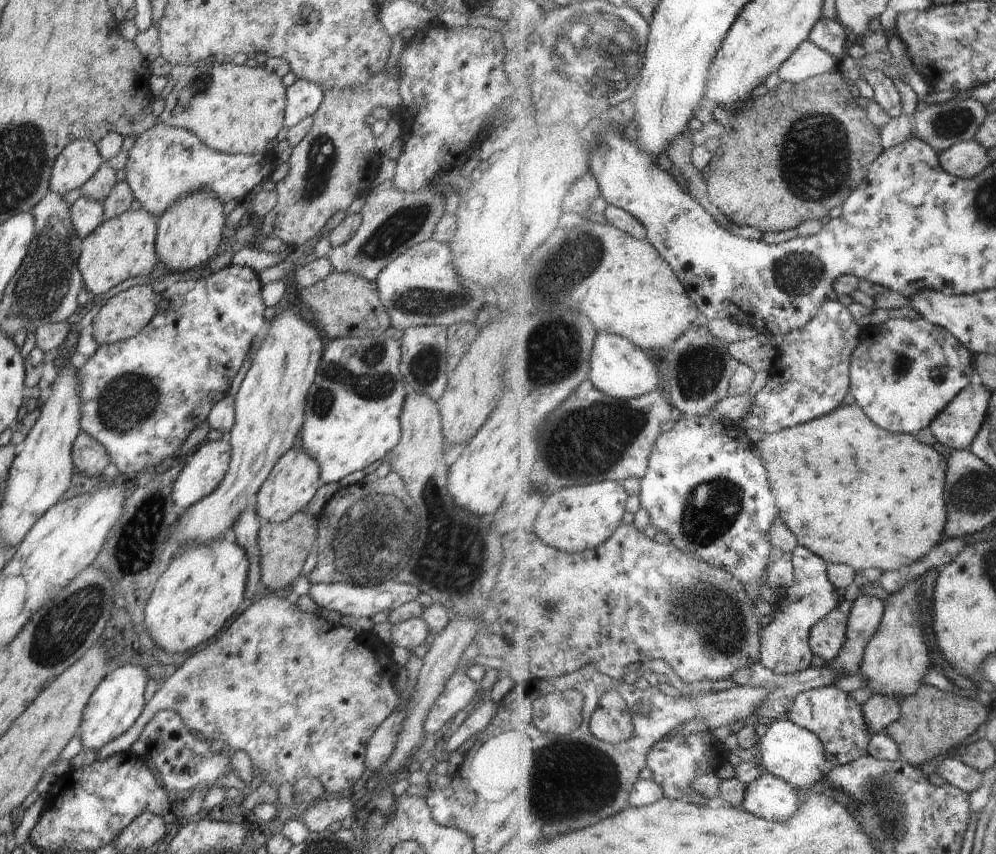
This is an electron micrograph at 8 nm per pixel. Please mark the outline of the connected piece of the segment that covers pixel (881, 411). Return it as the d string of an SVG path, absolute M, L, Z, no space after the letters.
M924 318L888 319L885 324L868 325L861 332L860 346L851 364L851 394L866 414L884 430L917 435L920 430L931 428L946 408L972 385L972 376L977 370L976 357L956 336L952 336L950 330L942 330Z

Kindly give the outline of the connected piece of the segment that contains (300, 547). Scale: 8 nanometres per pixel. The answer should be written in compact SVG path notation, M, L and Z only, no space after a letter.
M304 511L296 512L286 522L272 524L261 520L259 530L259 549L261 556L261 580L264 590L277 592L292 585L301 575L304 562L314 548L318 534L317 517L312 518Z

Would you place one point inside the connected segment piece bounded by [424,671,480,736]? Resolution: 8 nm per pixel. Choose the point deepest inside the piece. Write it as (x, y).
(459, 690)

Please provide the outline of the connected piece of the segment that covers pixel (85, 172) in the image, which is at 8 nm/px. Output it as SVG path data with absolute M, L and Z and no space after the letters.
M86 139L70 142L55 158L49 190L60 195L82 188L104 161L97 144Z

